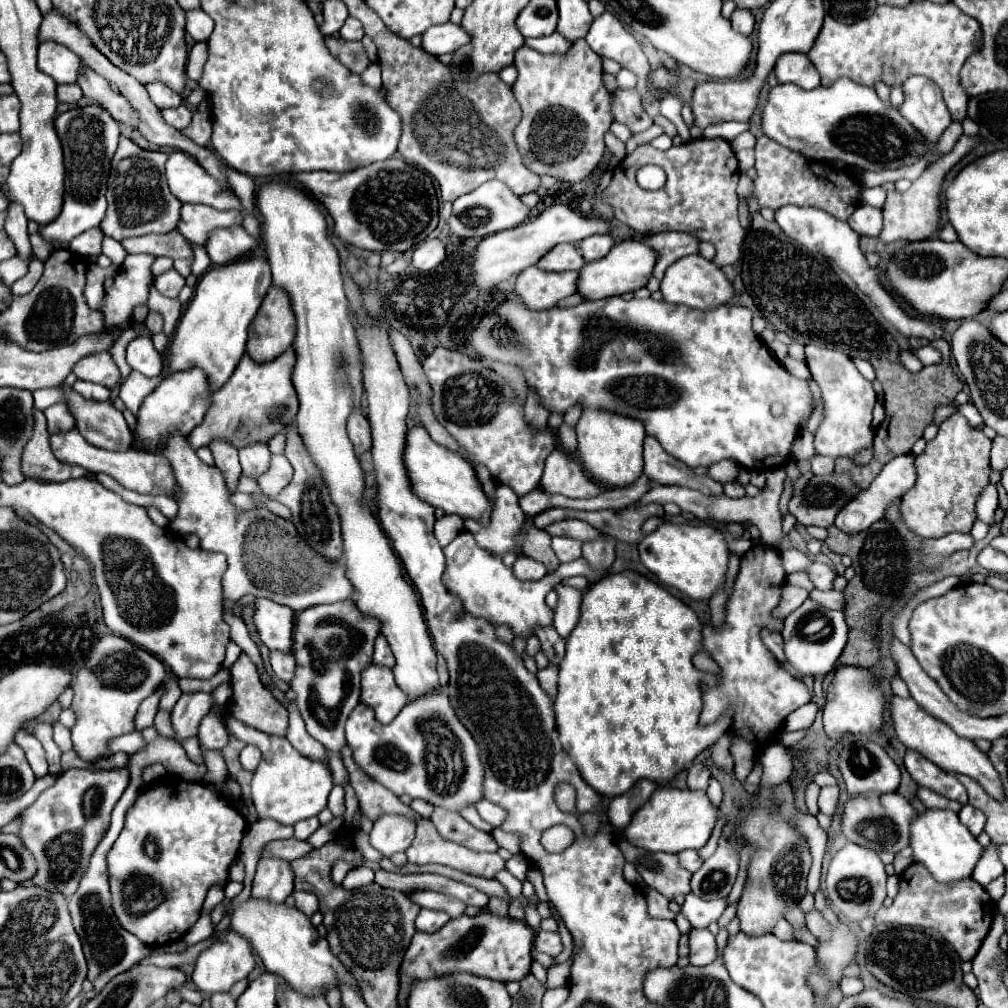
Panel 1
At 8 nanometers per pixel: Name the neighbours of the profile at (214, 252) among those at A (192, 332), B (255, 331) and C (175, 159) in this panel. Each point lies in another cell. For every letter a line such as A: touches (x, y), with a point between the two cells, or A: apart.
A: touches (232, 261)
B: apart
C: touches (250, 234)

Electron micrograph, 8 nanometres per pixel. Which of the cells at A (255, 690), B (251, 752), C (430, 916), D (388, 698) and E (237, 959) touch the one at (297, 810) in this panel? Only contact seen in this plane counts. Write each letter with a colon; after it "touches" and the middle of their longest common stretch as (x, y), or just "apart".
A: touches (251, 726)
B: touches (260, 752)
C: apart
D: apart
E: apart

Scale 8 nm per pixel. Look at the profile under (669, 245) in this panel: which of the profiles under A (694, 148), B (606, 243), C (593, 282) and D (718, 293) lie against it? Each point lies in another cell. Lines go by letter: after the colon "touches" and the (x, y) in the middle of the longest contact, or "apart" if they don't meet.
A: touches (675, 231)
B: apart
C: touches (655, 253)
D: touches (676, 261)

